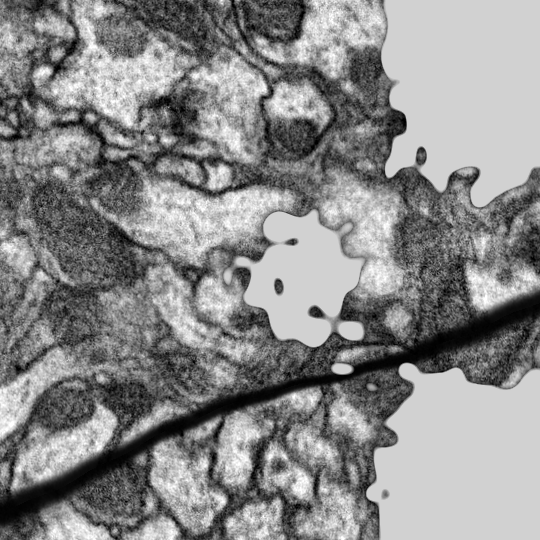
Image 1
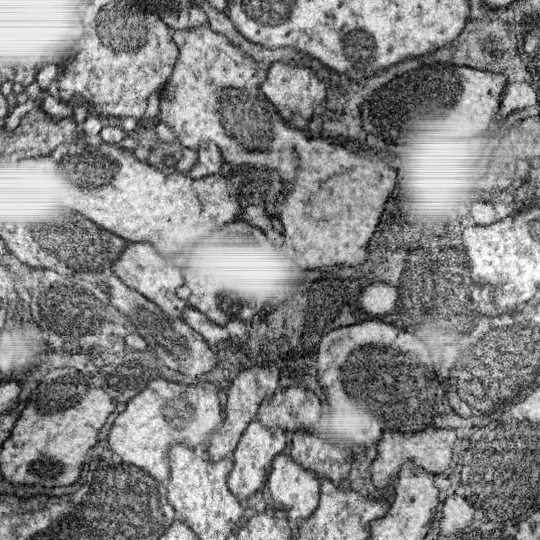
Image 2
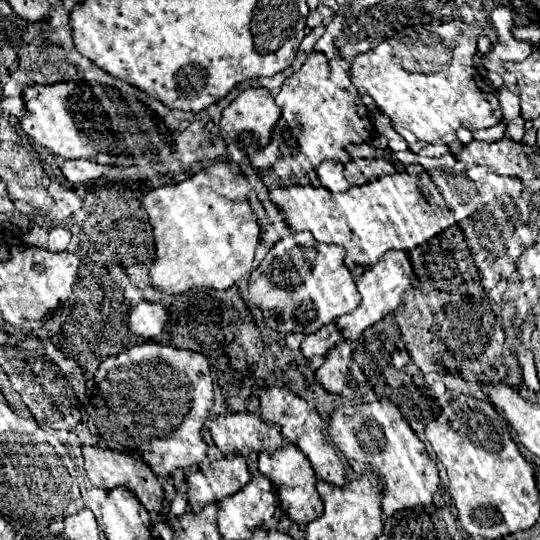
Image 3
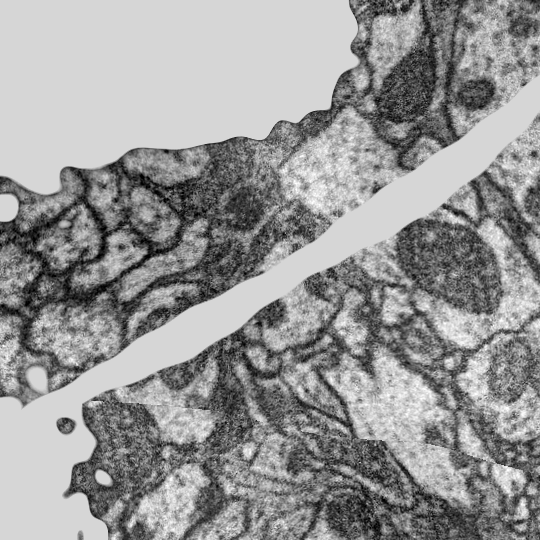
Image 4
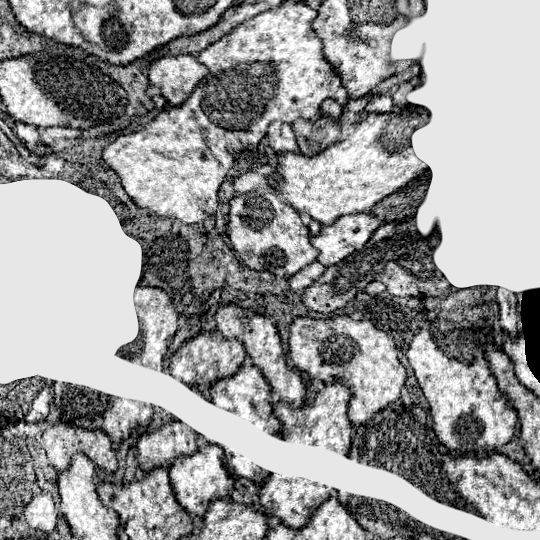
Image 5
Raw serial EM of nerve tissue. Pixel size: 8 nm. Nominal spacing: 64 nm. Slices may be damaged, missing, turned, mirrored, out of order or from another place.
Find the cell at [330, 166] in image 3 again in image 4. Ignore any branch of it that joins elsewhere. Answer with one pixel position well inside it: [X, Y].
[397, 308]

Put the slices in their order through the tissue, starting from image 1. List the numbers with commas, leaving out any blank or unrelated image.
1, 3, 2, 5, 4

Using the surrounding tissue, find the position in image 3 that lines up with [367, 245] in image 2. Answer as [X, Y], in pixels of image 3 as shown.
[166, 263]

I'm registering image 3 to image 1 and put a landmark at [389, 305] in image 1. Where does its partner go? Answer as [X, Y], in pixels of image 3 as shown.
[154, 307]

